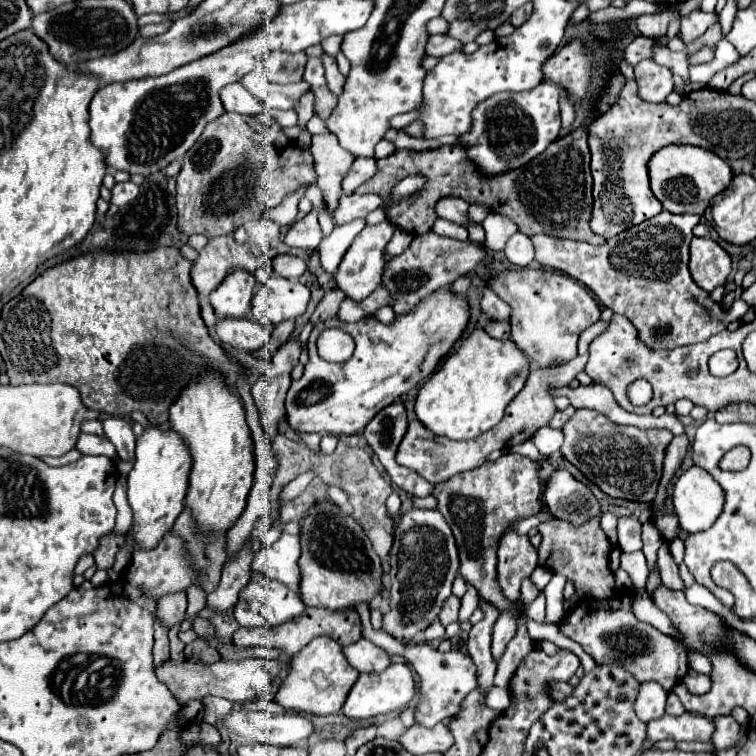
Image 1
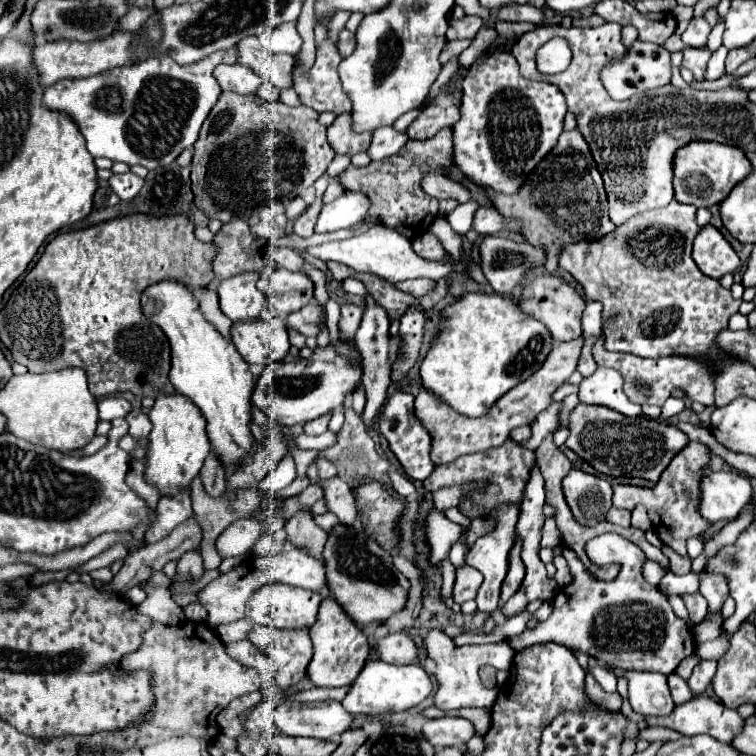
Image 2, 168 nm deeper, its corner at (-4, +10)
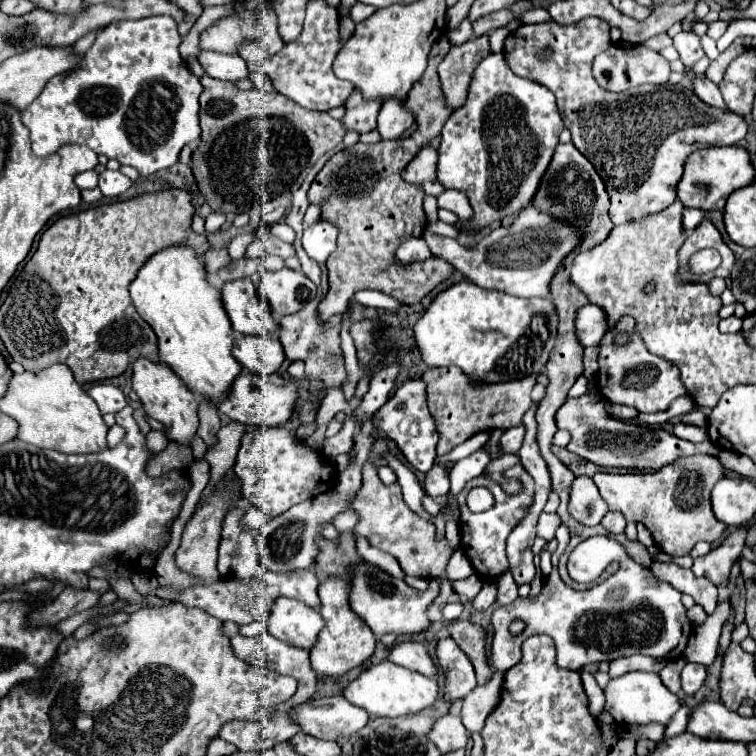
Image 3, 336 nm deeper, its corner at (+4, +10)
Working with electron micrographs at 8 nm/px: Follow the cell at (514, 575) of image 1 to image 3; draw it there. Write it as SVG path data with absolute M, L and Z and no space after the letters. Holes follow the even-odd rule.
M504 572L496 580L496 584L498 584L498 600L496 600L498 606L506 606L518 598L518 584L514 582L510 572Z

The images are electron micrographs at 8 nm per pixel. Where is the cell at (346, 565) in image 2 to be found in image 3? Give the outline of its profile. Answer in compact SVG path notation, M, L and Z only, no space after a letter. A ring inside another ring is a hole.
M364 562L364 566L356 566L350 580L352 580L350 606L362 620L366 620L366 624L372 628L372 632L378 638L384 634L390 634L390 632L396 636L420 634L420 632L426 632L430 628L432 622L428 620L426 610L434 602L434 598L440 594L440 580L442 578L430 580L428 590L418 592L418 590L410 588L406 582L398 582L396 578L382 572L380 568Z

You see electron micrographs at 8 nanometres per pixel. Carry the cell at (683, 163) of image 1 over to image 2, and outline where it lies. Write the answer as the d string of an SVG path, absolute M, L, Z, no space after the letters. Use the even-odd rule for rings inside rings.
M694 140L674 154L674 198L696 208L710 208L720 204L730 194L730 190L750 172L752 166L740 148Z

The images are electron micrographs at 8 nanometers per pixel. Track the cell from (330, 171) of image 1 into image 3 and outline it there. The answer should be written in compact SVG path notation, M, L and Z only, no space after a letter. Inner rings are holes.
M354 90L344 106L346 116L342 118L342 122L346 130L358 130L360 134L364 134L376 128L376 116L382 100L362 100L362 92Z

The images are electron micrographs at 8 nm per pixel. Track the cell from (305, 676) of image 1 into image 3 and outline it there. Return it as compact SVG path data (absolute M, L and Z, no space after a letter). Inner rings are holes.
M330 576L318 586L318 596L322 600L320 614L324 618L324 628L320 632L318 644L310 650L310 662L318 676L334 678L334 676L346 674L348 670L360 666L374 654L376 636L374 632L370 632L370 626L352 612L348 594L350 594L350 580Z

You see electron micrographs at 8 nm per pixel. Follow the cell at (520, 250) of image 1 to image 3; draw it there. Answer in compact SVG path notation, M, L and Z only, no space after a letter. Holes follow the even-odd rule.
M446 188L446 190L438 196L438 206L456 212L460 220L470 220L470 216L472 216L472 208L470 208L470 204L468 204L468 200L466 200L466 194L464 194L464 192L458 192L458 190Z

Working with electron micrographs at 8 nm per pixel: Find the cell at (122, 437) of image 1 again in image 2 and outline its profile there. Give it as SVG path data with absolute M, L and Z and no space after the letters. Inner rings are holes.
M110 396L98 402L98 410L100 410L100 420L116 420L116 418L126 418L128 412L132 410L130 402L124 400L122 396Z

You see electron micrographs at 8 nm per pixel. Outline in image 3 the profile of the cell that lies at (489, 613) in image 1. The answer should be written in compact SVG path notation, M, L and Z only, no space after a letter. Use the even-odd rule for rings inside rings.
M516 464L512 468L508 468L504 472L504 476L514 476L514 478L520 478L522 484L524 484L524 492L522 494L516 494L516 496L508 496L502 492L500 484L490 480L486 476L486 472L482 472L480 476L472 478L470 484L474 486L486 486L490 488L490 492L494 494L496 498L496 504L494 508L482 512L482 514L472 514L466 506L466 488L462 488L462 492L458 494L458 508L460 508L460 526L462 526L462 550L464 554L468 556L468 560L472 562L474 570L480 572L484 578L498 578L502 572L508 570L508 558L506 558L506 538L510 536L510 532L516 528L516 524L522 522L522 516L526 516L526 508L530 508L530 500L534 500L534 480L532 476L522 468L522 464Z

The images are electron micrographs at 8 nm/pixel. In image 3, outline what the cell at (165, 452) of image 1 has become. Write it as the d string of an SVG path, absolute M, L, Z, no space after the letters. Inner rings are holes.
M138 358L132 364L132 390L140 396L142 406L146 408L150 418L160 420L166 428L168 440L180 442L180 444L190 444L196 430L198 430L198 398L188 390L188 386L174 376L168 364L164 362L154 362L148 358Z

